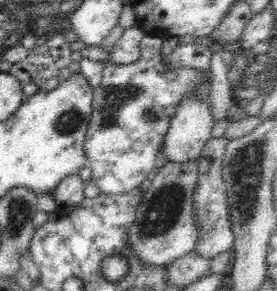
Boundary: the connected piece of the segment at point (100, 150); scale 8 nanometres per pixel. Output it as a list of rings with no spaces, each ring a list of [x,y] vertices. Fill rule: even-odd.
[[[146,35],[140,43],[141,55],[137,61],[129,64],[105,62],[103,79],[99,87],[94,89],[92,117],[84,143],[88,165],[92,169],[90,179],[99,187],[101,194],[120,196],[138,188],[145,181],[148,173],[155,171],[155,157],[159,153],[171,119],[175,116],[177,105],[191,91],[191,87],[204,79],[204,71],[183,67],[177,71],[167,71],[158,53],[159,40],[155,36]]]

